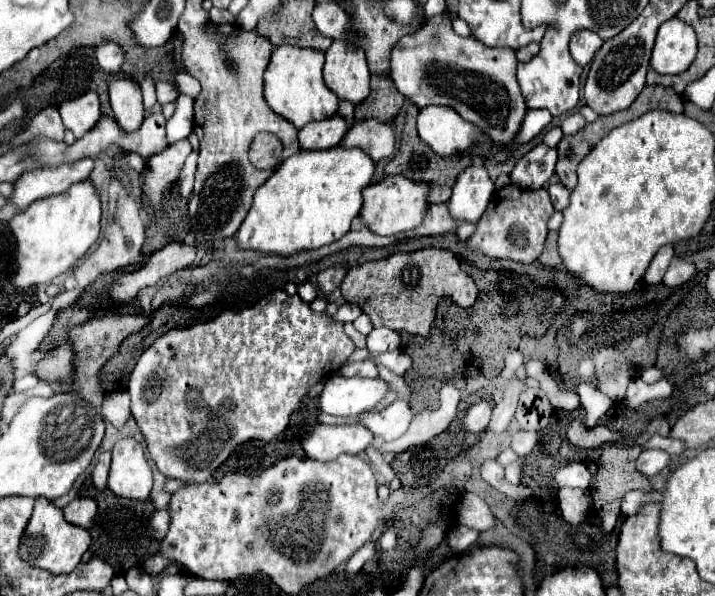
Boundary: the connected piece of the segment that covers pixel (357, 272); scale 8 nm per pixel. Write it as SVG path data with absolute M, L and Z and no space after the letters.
M429 248L349 268L341 282L341 294L349 304L357 304L371 318L373 326L387 326L397 332L405 330L409 334L429 336L435 322L437 300L441 296L449 296L461 308L471 308L477 302L479 290L449 250Z

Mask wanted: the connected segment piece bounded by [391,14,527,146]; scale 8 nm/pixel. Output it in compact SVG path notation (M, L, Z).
M447 14L437 16L433 22L425 24L415 34L407 34L399 38L391 52L391 76L399 92L405 94L405 98L413 100L419 108L429 104L451 106L467 122L479 126L493 144L501 144L501 146L509 146L517 138L527 112L525 100L521 96L515 78L515 68L517 68L517 56L513 48L489 48L475 38L457 36L451 28L451 20Z

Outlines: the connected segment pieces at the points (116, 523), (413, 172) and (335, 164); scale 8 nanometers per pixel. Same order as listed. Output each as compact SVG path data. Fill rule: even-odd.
M95 490L91 492L91 496L95 498L97 506L99 506L99 516L95 518L95 524L91 528L91 554L103 558L105 562L109 562L117 574L127 574L131 568L137 570L145 570L145 558L153 556L159 548L161 542L159 540L151 540L151 532L149 532L149 518L155 510L155 504L151 500L145 502L137 502L137 500L127 500L127 498L119 498L109 490Z
M417 106L407 108L407 120L405 120L405 128L403 128L403 134L401 134L401 148L393 156L393 160L385 166L385 174L401 174L401 176L407 176L409 180L429 182L431 184L429 200L435 202L435 204L437 202L447 202L457 176L469 166L469 158L465 154L455 154L451 158L443 158L443 156L435 154L417 134L417 114L419 114Z
M335 146L329 150L299 150L291 158L283 160L273 176L255 192L249 216L243 220L237 232L239 246L279 256L291 256L299 250L313 250L339 240L351 230L351 220L363 206L363 190L371 184L373 172L375 160L361 148Z

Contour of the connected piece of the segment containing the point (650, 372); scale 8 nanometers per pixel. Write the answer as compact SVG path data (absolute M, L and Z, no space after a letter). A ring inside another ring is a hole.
M657 366L645 368L645 370L641 372L641 380L647 382L647 384L655 384L657 380L663 380L663 378L667 378L667 376L665 376L665 372L661 372Z

